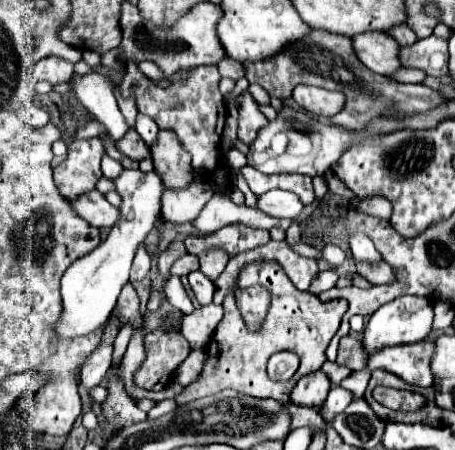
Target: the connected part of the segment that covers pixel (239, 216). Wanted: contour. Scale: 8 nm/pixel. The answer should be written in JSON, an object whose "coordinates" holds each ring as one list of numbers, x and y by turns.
{"coordinates":[[216,192,210,202,206,202,206,206,202,208,202,212,198,214,196,220,192,220,190,224,196,228,196,232,200,234,212,234,216,230,220,230,226,224,234,224,234,222,244,222,248,226,254,228,286,228,288,220,278,220,278,218,270,218,268,214,262,214,260,210,248,208,248,206,236,206,228,194,224,192]]}

